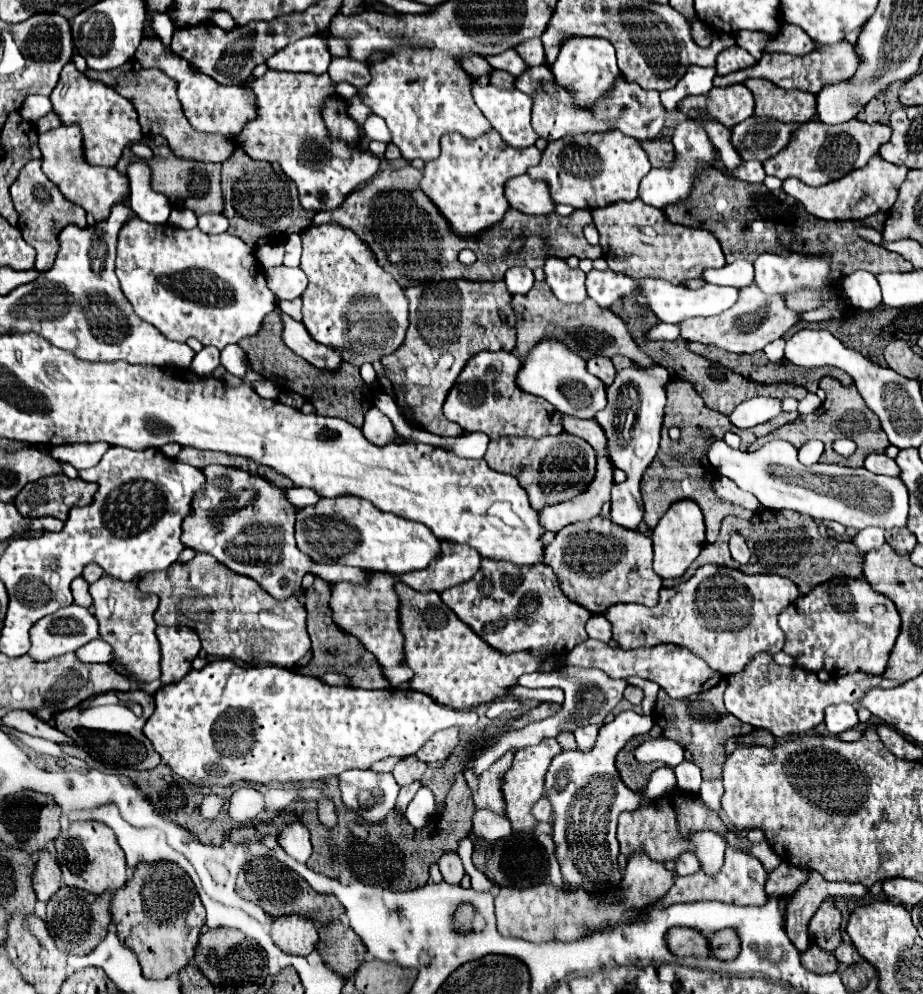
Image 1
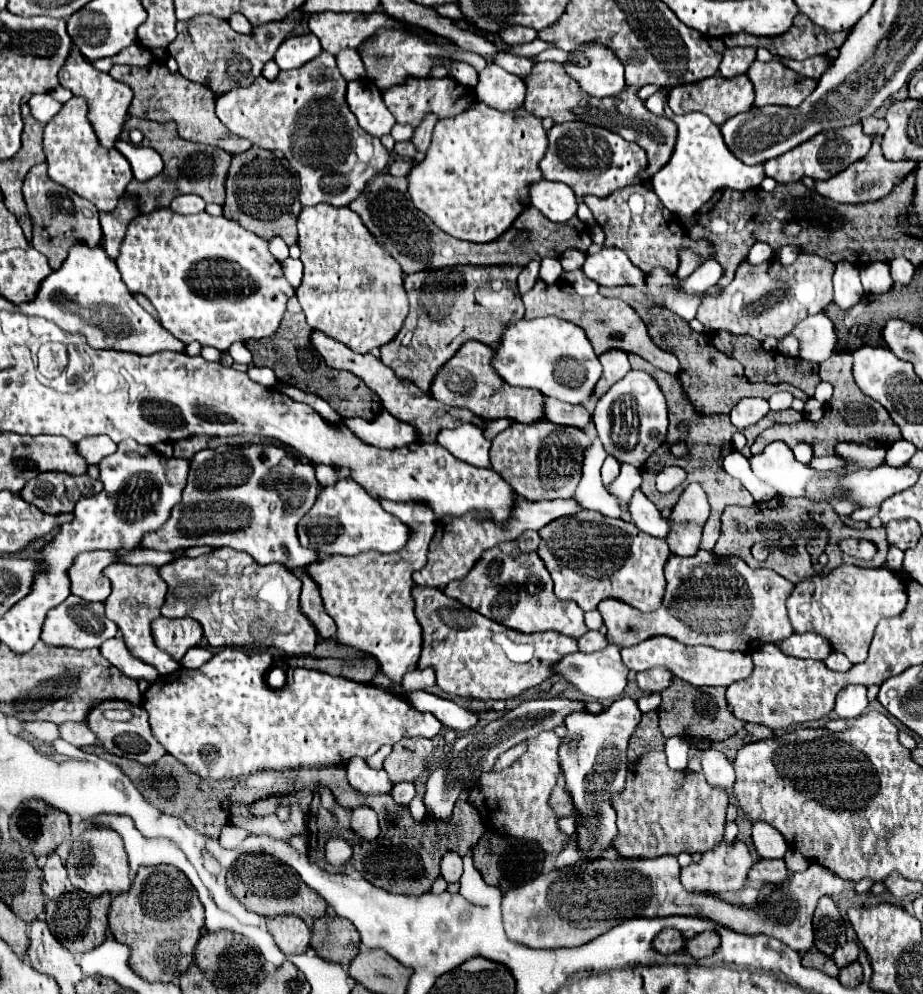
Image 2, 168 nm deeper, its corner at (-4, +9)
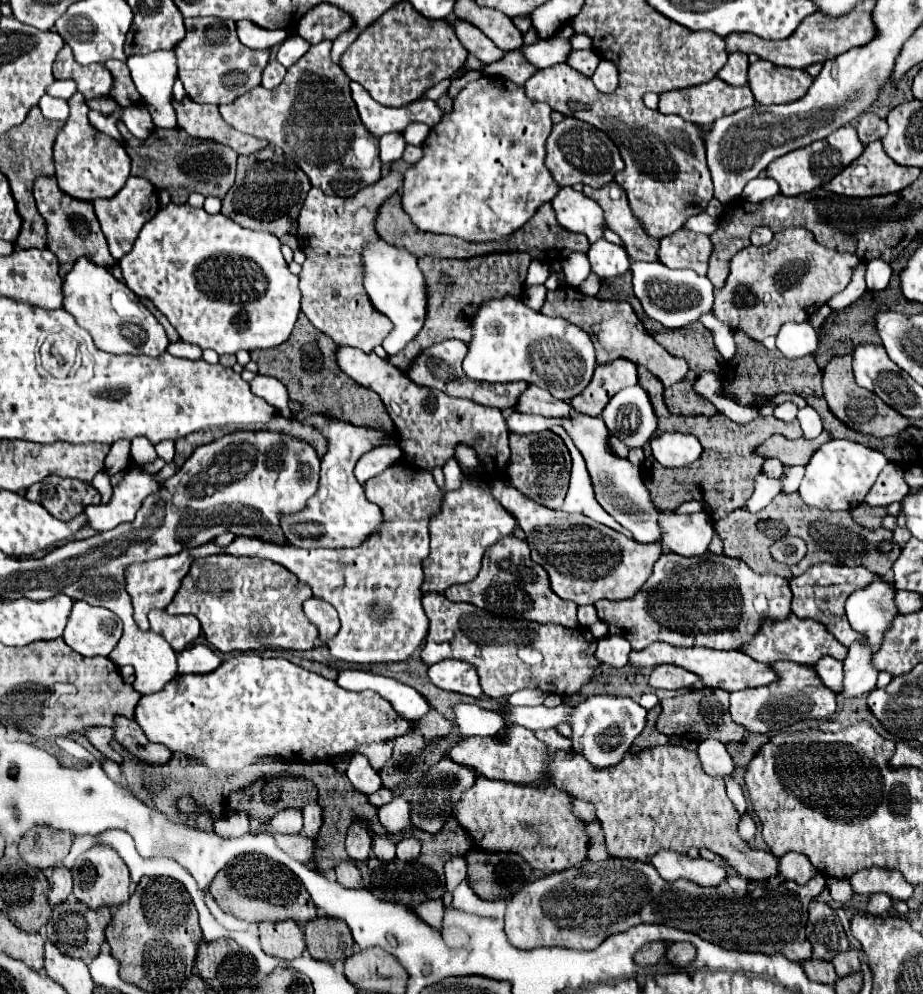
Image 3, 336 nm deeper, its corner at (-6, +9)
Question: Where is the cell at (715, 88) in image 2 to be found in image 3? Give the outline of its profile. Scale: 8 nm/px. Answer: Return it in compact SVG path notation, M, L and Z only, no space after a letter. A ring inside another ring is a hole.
M714 77L712 81L708 81L704 85L662 93L660 103L658 103L658 111L664 113L664 115L680 115L684 121L710 127L716 119L720 119L724 115L732 115L732 113L736 113L736 111L740 111L744 107L750 107L752 103L754 103L754 95L752 95L748 85L732 87L732 85L724 83L722 79Z

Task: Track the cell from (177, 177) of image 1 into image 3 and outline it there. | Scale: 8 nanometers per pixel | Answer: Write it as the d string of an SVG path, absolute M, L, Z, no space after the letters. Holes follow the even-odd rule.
M124 123L118 129L126 143L126 151L132 159L132 175L148 179L156 189L168 189L170 201L174 203L186 203L188 195L194 191L206 197L214 195L222 199L234 183L238 153L226 145L218 145L216 141L196 139L186 131L182 131L180 127L152 129L146 139L134 137Z

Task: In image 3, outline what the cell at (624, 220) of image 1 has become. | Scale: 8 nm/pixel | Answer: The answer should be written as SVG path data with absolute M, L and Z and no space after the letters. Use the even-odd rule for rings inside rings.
M610 185L598 187L598 191L594 191L592 187L584 187L582 191L604 209L608 227L616 235L622 237L622 241L626 243L626 251L632 259L636 261L656 261L658 259L656 255L658 239L652 239L650 235L644 233L640 221L632 215L628 207L628 199L624 191L620 191L616 199L610 195Z

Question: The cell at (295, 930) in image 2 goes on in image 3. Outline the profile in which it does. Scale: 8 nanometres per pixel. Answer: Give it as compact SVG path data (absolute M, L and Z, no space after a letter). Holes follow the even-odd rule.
M294 921L260 923L260 945L266 955L280 959L296 959L306 951L304 933Z

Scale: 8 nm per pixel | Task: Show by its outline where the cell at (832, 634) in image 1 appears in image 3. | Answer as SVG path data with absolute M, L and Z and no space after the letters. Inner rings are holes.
M812 565L810 569L806 569L802 575L792 577L790 579L790 589L794 593L792 597L792 613L800 619L814 619L818 623L824 623L824 627L838 639L842 641L846 647L850 647L854 641L862 639L862 635L858 635L844 613L844 603L848 599L848 595L860 587L868 587L872 583L876 575L872 571L868 571L866 567L838 567L838 565Z

